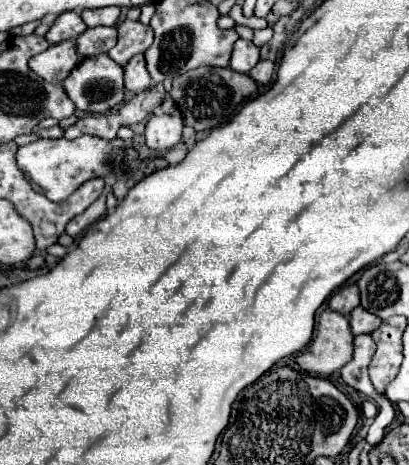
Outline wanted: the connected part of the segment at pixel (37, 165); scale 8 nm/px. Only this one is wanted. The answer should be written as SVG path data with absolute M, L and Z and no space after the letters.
M80 136L74 140L58 138L46 140L38 138L34 142L20 146L16 152L18 168L34 183L52 202L64 202L80 184L90 178L104 178L106 174L124 174L128 164L136 160L136 150L132 142L124 140L104 140L98 136Z

